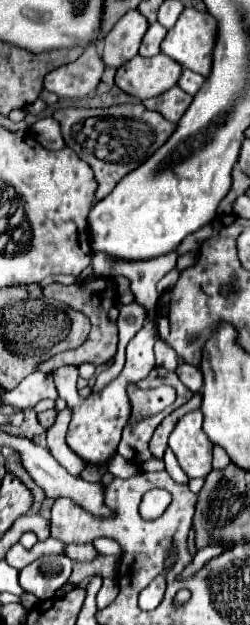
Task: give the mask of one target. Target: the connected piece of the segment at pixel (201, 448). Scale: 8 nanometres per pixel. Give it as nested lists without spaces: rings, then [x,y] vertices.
[[[201,409],[191,411],[177,421],[169,437],[169,447],[177,455],[181,469],[189,477],[207,477],[211,473],[213,445],[211,441],[207,441],[207,435],[203,433],[201,425]]]

